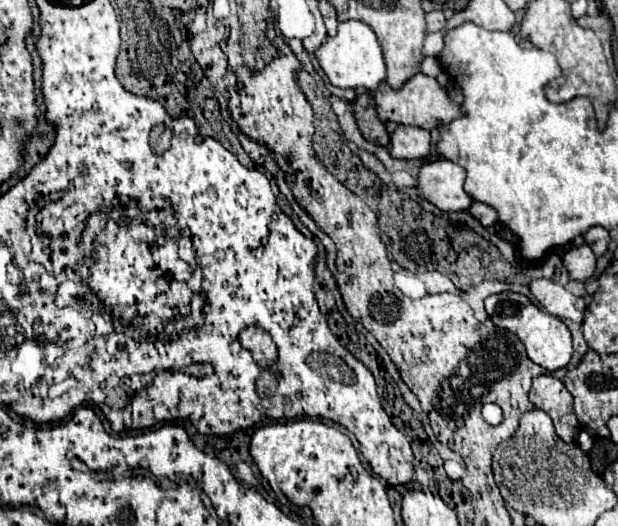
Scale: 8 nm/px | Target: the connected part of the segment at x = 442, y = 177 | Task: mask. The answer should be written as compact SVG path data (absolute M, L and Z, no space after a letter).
M449 159L427 161L417 177L417 189L423 199L441 211L467 211L473 203L463 191L465 169Z

